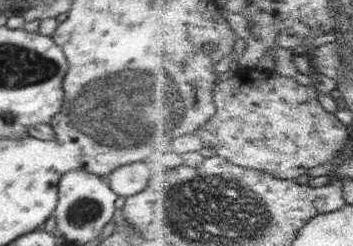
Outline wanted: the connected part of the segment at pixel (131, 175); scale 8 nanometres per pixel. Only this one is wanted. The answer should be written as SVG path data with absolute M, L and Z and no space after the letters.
M141 161L122 165L118 169L114 169L114 172L108 176L109 186L123 200L146 188L149 185L152 172L154 169Z

